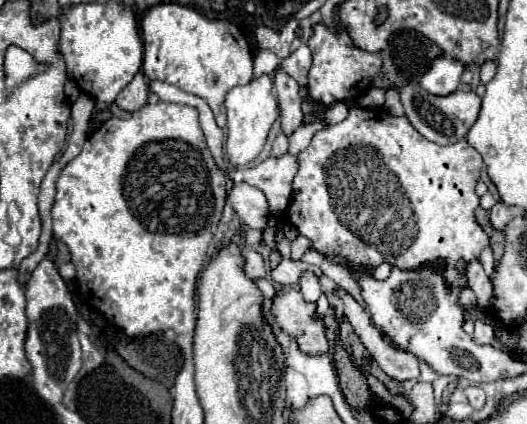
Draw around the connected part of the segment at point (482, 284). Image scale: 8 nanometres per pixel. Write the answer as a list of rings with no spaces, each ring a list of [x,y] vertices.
[[[473,258],[471,264],[467,266],[467,282],[469,282],[469,288],[473,292],[479,292],[477,308],[485,310],[489,304],[489,298],[491,298],[491,282],[489,282],[489,278],[487,278],[487,274],[477,258]]]

